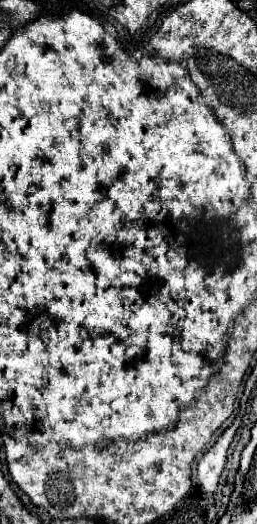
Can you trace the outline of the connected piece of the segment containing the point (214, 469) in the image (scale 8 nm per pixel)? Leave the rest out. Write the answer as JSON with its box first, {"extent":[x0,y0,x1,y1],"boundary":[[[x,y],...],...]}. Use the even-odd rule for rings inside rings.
{"extent":[197,422,241,492],"boundary":[[[233,422],[215,442],[215,446],[211,446],[205,456],[199,460],[197,464],[197,484],[201,486],[203,492],[215,492],[217,490],[217,482],[219,482],[219,476],[223,472],[223,466],[225,466],[225,460],[227,460],[227,448],[235,436],[235,430],[239,428],[241,422]]]}

